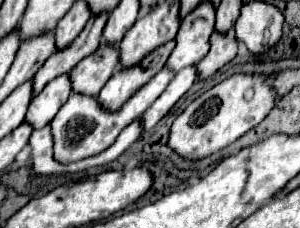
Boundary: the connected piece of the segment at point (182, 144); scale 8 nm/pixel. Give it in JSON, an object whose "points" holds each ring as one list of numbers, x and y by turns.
{"points":[[236,74,202,96,198,96,172,124,168,148,186,160,200,160,236,142,248,130,258,126,274,106,276,92,264,84,264,76]]}

